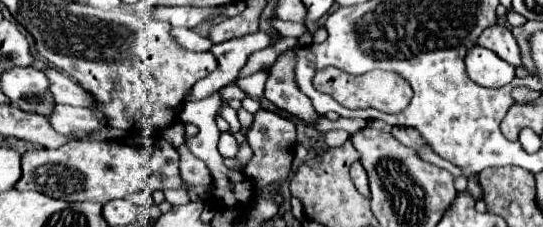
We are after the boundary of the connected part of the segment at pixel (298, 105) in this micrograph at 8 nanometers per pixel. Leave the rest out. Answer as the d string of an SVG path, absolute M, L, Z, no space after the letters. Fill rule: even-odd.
M295 48L281 54L271 68L271 76L265 84L265 98L273 102L277 108L289 112L291 116L303 120L307 126L315 126L319 120L319 114L311 106L309 98L297 90L293 82L293 54Z

